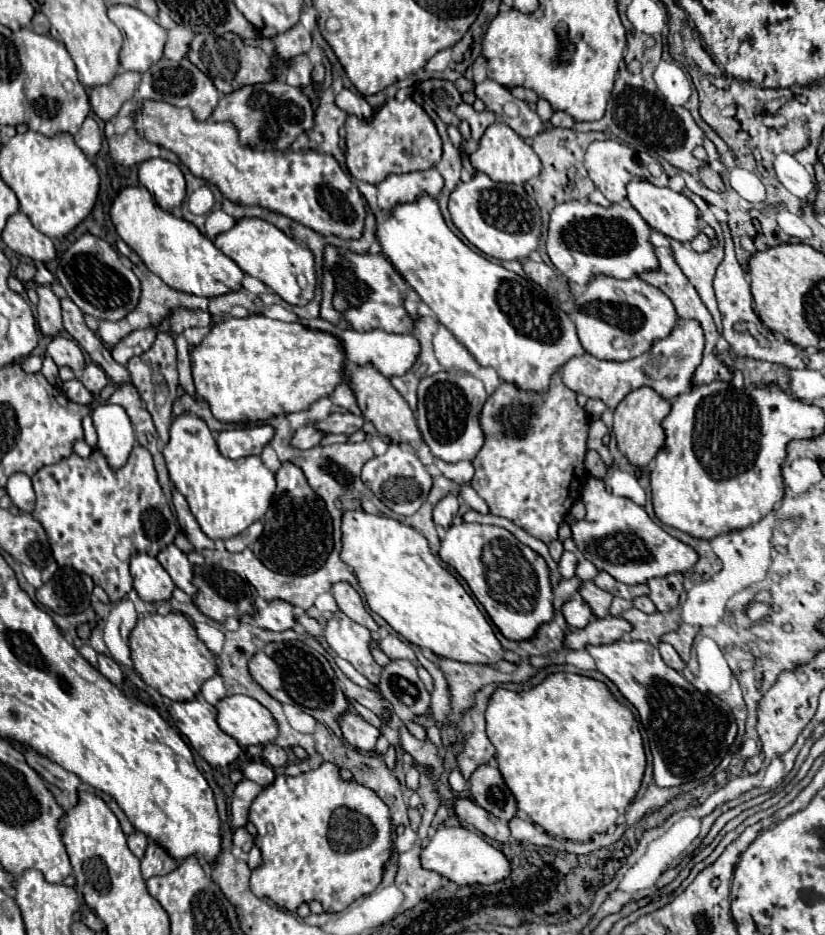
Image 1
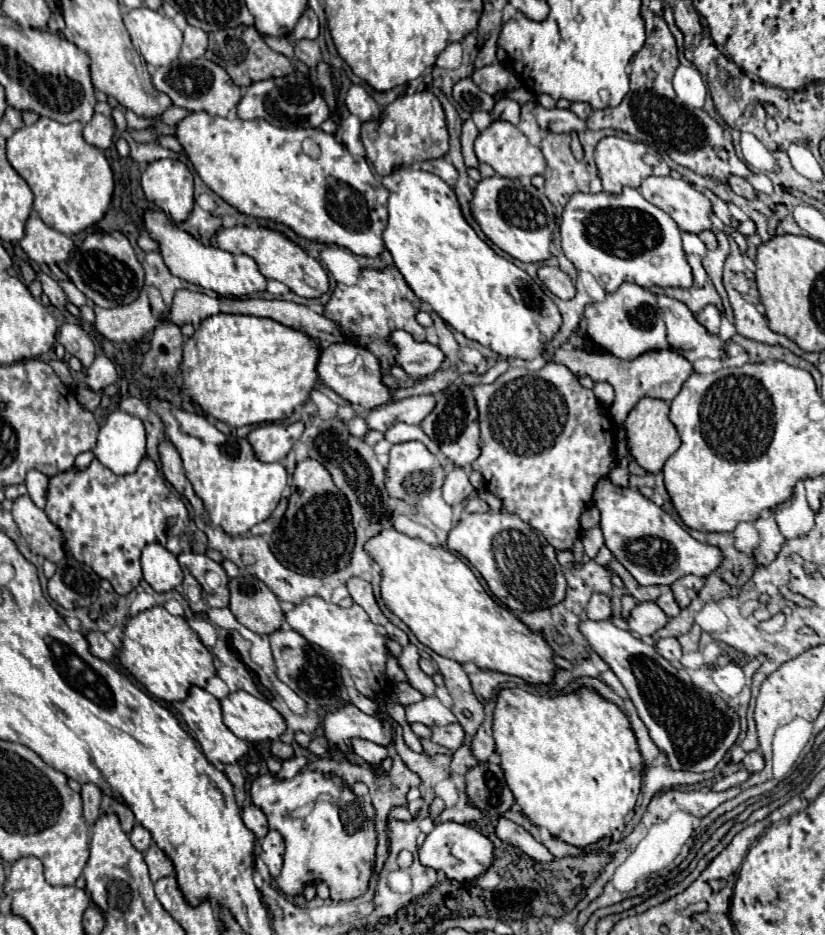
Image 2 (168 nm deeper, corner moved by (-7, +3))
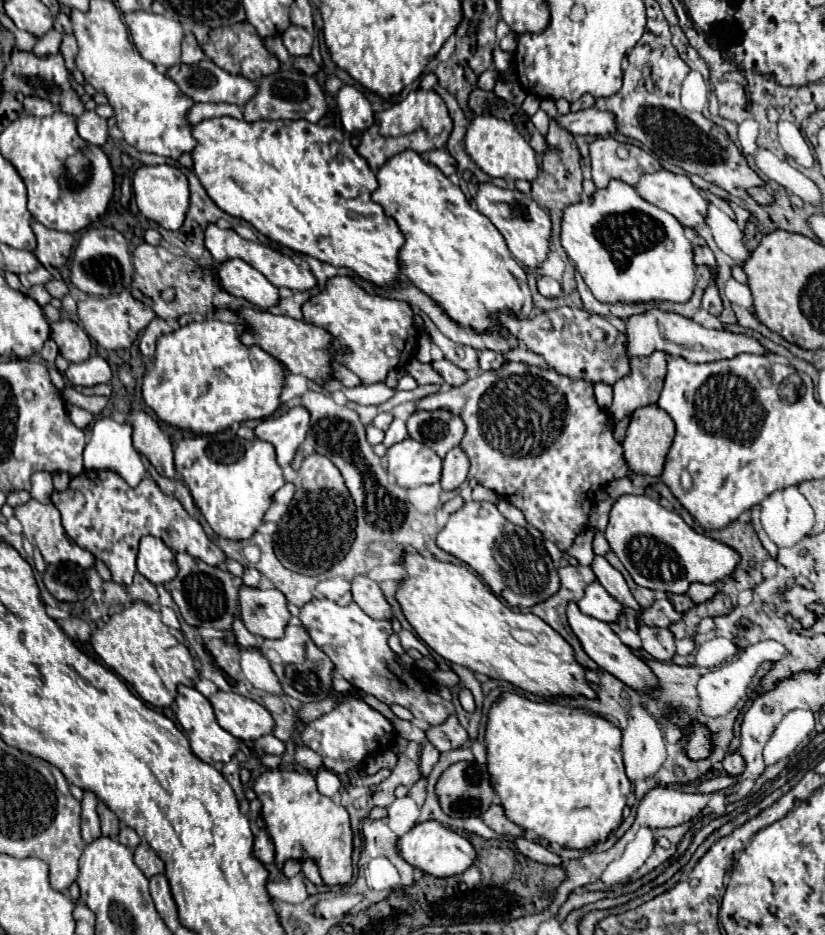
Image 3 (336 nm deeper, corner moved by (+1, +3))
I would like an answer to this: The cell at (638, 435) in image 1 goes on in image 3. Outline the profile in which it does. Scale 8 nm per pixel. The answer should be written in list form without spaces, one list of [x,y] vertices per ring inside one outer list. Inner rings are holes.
[[[656,404],[638,408],[632,414],[630,426],[626,430],[626,438],[622,442],[622,446],[624,446],[624,460],[626,460],[628,468],[632,472],[636,472],[636,474],[660,476],[662,470],[664,470],[666,454],[668,454],[668,450],[672,446],[672,440],[674,440],[674,422],[664,410],[660,410]]]

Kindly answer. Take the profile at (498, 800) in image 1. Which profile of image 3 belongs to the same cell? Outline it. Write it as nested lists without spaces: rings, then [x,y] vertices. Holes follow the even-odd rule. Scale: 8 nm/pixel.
[[[458,762],[452,764],[436,782],[440,808],[450,818],[482,816],[494,798],[490,774],[484,764]]]

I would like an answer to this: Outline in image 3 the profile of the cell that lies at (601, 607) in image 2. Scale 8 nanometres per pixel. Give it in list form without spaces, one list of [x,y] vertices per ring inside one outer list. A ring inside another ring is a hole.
[[[598,580],[586,588],[586,594],[578,602],[578,606],[586,616],[592,616],[592,618],[608,622],[608,624],[616,622],[624,610],[624,604],[620,604],[614,596],[610,596]]]

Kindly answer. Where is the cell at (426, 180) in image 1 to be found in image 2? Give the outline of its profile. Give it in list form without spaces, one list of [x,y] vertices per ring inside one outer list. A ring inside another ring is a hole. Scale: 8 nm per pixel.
[[[438,158],[438,160],[426,160],[420,164],[420,168],[424,172],[430,172],[430,174],[436,174],[440,176],[444,182],[450,182],[450,180],[456,180],[458,172],[456,168],[446,160],[446,158]]]

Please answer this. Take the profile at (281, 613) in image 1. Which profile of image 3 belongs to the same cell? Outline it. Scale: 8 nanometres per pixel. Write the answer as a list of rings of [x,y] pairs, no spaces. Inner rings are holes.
[[[310,600],[300,608],[302,626],[312,636],[314,644],[330,656],[334,668],[340,676],[344,676],[352,686],[366,694],[374,694],[378,700],[386,704],[400,704],[408,708],[416,720],[424,720],[430,726],[442,724],[450,714],[454,714],[454,704],[444,700],[426,680],[416,676],[416,672],[408,670],[400,664],[398,656],[388,646],[388,636],[392,634],[390,620],[374,620],[370,618],[356,602],[348,606],[338,606],[332,600]]]

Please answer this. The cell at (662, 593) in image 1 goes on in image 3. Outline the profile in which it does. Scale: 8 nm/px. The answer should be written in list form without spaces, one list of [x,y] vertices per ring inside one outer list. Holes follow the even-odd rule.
[[[690,584],[690,590],[688,590],[688,596],[700,604],[700,602],[708,602],[712,600],[712,596],[716,596],[718,592],[718,586],[716,584]]]

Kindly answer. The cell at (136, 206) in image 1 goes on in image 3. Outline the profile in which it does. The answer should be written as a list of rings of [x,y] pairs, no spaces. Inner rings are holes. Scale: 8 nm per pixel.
[[[228,260],[216,264],[214,274],[226,292],[246,298],[258,308],[268,310],[280,302],[278,288],[272,286],[256,268],[252,268],[244,260]]]

